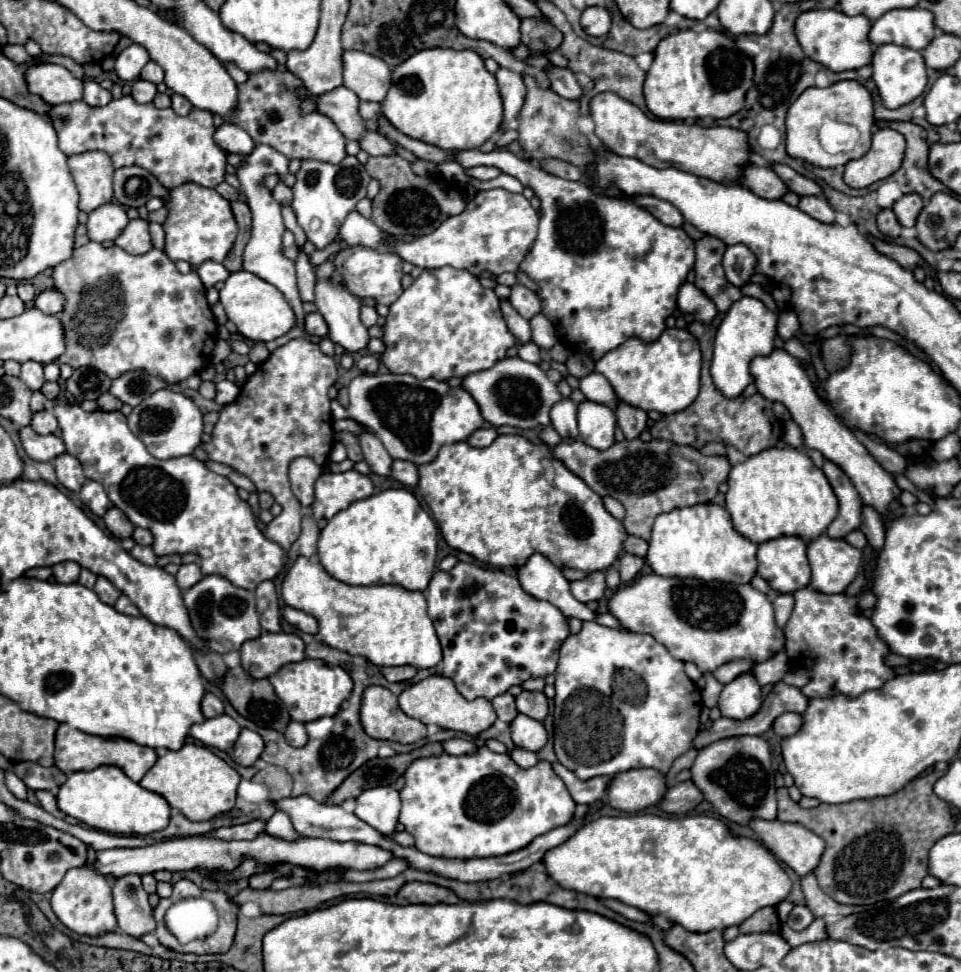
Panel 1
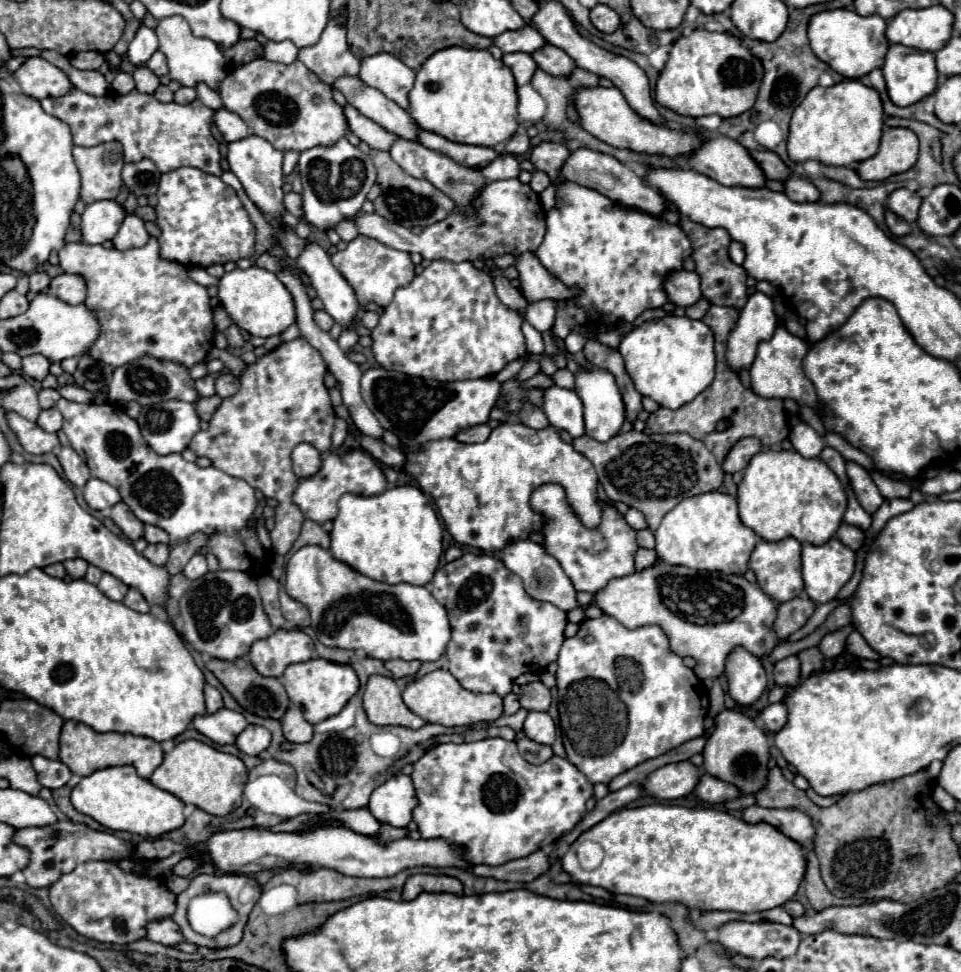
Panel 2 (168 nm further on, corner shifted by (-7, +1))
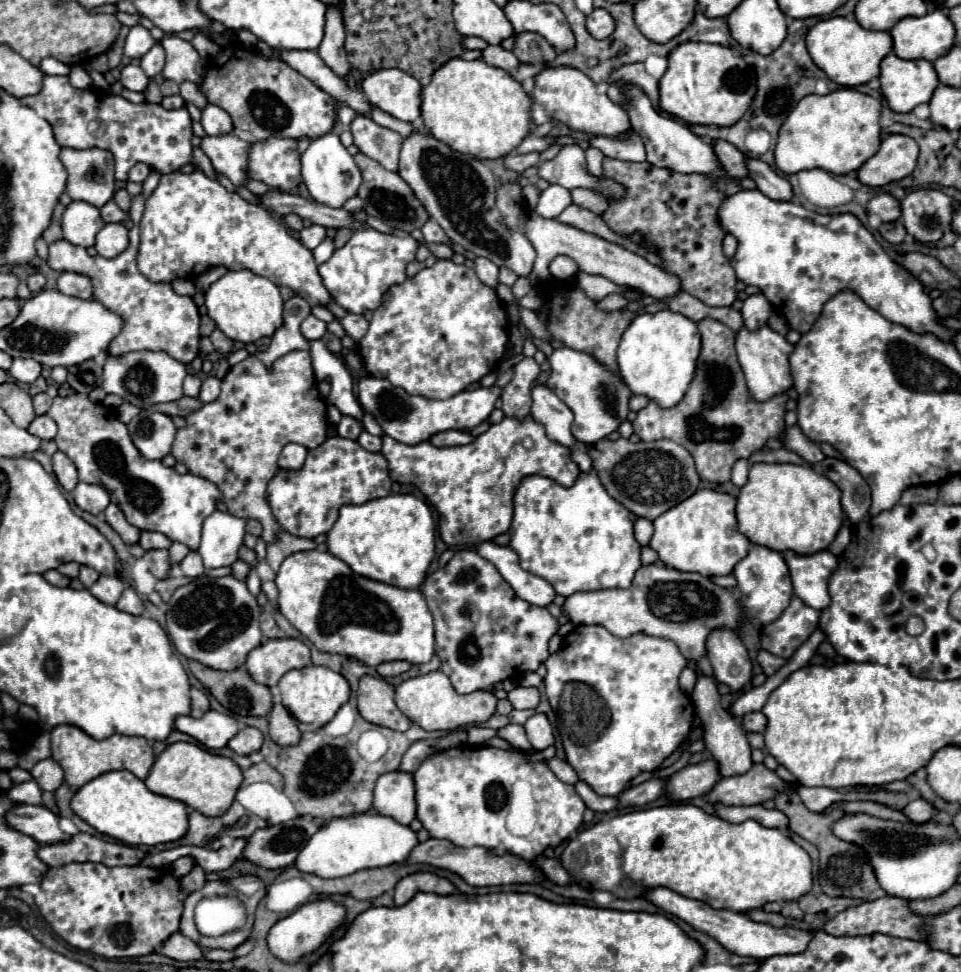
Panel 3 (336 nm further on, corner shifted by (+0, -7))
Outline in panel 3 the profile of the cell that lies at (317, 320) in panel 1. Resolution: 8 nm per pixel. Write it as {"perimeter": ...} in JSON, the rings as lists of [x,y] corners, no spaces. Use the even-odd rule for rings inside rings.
{"perimeter":[[[313,314],[307,316],[307,318],[301,322],[301,334],[303,334],[307,340],[319,340],[325,332],[327,332],[325,322],[319,320],[319,318],[315,318]]]}

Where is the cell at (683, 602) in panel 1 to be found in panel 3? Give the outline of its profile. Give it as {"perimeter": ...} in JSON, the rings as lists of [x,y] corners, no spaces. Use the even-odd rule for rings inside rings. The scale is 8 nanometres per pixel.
{"perimeter":[[[649,564],[637,570],[633,584],[625,590],[575,592],[567,596],[563,612],[573,624],[599,624],[619,638],[637,632],[663,636],[675,642],[687,660],[699,660],[705,656],[707,634],[715,628],[735,630],[743,608],[729,590],[713,584],[707,576]]]}

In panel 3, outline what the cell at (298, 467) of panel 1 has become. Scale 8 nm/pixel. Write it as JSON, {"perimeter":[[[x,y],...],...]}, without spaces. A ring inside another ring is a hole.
{"perimeter":[[[287,444],[279,456],[279,466],[285,470],[299,470],[305,462],[307,448],[301,444]]]}

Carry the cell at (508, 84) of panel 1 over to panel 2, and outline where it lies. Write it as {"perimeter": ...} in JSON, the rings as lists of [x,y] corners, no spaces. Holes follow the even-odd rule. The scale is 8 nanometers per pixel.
{"perimeter":[[[514,52],[514,54],[504,54],[502,62],[512,70],[514,78],[516,78],[516,86],[524,86],[532,80],[532,72],[536,72],[536,62],[532,60],[530,54],[524,52]]]}

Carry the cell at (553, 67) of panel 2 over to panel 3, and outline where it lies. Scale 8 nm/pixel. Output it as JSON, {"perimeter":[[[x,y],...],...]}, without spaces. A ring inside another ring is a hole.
{"perimeter":[[[521,32],[521,34],[515,34],[513,38],[515,38],[515,44],[511,52],[519,58],[519,62],[549,64],[557,56],[555,48],[535,32]]]}

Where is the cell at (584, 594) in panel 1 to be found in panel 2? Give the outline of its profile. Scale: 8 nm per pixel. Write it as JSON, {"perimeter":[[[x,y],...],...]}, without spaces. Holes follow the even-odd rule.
{"perimeter":[[[546,484],[532,494],[532,508],[544,516],[544,548],[552,554],[560,564],[562,570],[572,580],[578,592],[596,594],[604,588],[610,580],[628,576],[634,572],[634,552],[636,552],[636,530],[632,530],[624,516],[610,504],[604,504],[602,524],[596,530],[588,530],[580,524],[576,514],[566,502],[564,490],[556,484]]]}

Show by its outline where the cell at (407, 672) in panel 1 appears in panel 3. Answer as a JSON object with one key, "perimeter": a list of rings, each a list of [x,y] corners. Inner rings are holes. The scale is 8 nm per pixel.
{"perimeter":[[[383,662],[377,666],[377,672],[383,678],[391,678],[391,676],[399,676],[399,674],[407,672],[409,668],[411,668],[409,662]]]}

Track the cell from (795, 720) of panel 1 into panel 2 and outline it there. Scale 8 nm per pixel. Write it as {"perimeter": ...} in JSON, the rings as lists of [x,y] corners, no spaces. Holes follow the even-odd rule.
{"perimeter":[[[778,702],[778,704],[770,704],[766,706],[762,712],[760,712],[760,718],[762,722],[766,724],[766,728],[770,732],[778,732],[780,728],[784,728],[786,720],[788,720],[788,708],[784,702]]]}

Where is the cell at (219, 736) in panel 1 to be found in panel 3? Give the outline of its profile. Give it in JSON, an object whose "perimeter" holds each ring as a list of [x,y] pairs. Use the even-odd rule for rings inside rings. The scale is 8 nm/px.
{"perimeter":[[[215,710],[205,712],[205,716],[201,716],[201,718],[177,716],[175,728],[179,732],[193,736],[197,742],[201,742],[213,750],[227,746],[227,742],[239,732],[239,724],[235,718],[215,712]]]}

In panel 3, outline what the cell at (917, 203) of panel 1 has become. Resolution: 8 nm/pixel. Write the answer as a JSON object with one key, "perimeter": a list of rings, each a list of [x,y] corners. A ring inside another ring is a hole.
{"perimeter":[[[877,194],[867,202],[867,212],[877,214],[883,222],[895,222],[901,216],[899,202],[889,194]]]}

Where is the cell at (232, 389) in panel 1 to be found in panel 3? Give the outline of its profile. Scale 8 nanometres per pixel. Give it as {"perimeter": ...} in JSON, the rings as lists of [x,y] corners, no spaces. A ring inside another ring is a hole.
{"perimeter":[[[205,378],[203,384],[201,384],[201,392],[199,392],[199,400],[201,402],[213,402],[217,396],[219,396],[219,386],[221,386],[221,380],[219,378]]]}

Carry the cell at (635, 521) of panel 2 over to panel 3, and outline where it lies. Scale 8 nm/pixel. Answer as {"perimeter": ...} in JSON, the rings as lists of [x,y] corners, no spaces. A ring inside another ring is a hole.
{"perimeter":[[[639,518],[635,522],[635,538],[641,546],[647,546],[649,540],[653,536],[653,522],[651,520],[645,520],[645,518]]]}

